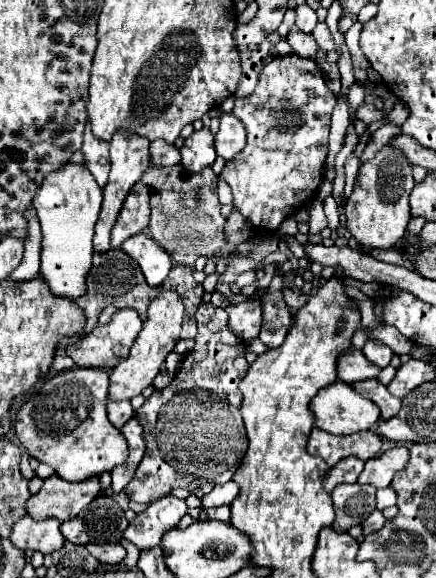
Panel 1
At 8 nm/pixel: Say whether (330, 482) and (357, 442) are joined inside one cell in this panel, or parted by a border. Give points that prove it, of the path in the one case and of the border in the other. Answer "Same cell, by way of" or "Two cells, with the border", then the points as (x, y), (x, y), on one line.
Two cells, with the border (331, 468), (336, 466), (338, 461), (349, 456), (359, 457), (365, 462)

